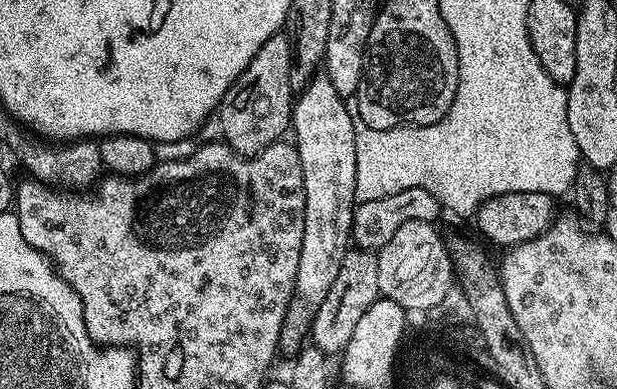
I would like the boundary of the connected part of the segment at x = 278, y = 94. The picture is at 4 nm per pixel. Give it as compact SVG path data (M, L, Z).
M280 33L269 37L269 41L265 41L265 45L257 49L253 61L245 65L217 108L223 130L222 142L228 143L238 155L261 153L269 145L280 142L286 136L283 134L288 134L293 106L293 43L285 36L286 34Z

